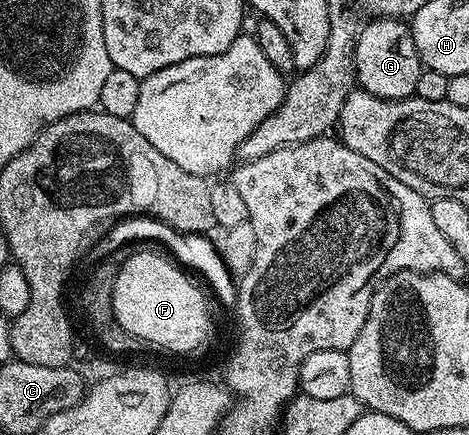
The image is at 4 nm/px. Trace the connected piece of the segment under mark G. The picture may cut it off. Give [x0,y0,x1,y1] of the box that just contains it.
[354,17,424,101]

